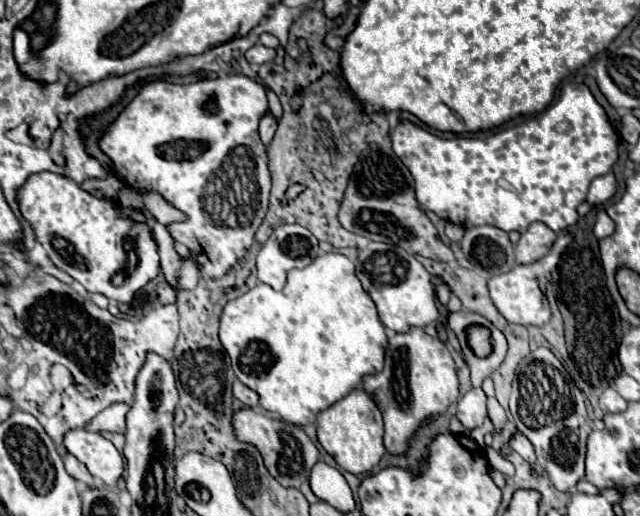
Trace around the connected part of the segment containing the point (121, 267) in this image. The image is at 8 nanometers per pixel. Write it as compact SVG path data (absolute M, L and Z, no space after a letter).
M42 171L30 175L26 183L16 191L18 207L22 217L32 225L36 239L46 249L50 261L66 271L72 279L80 281L90 293L102 293L108 299L114 299L118 303L128 303L160 271L160 257L158 247L150 235L148 225L134 223L130 219L122 219L120 211L112 205L108 199L98 199L80 189L78 183L74 183L66 175L58 175L52 171Z

